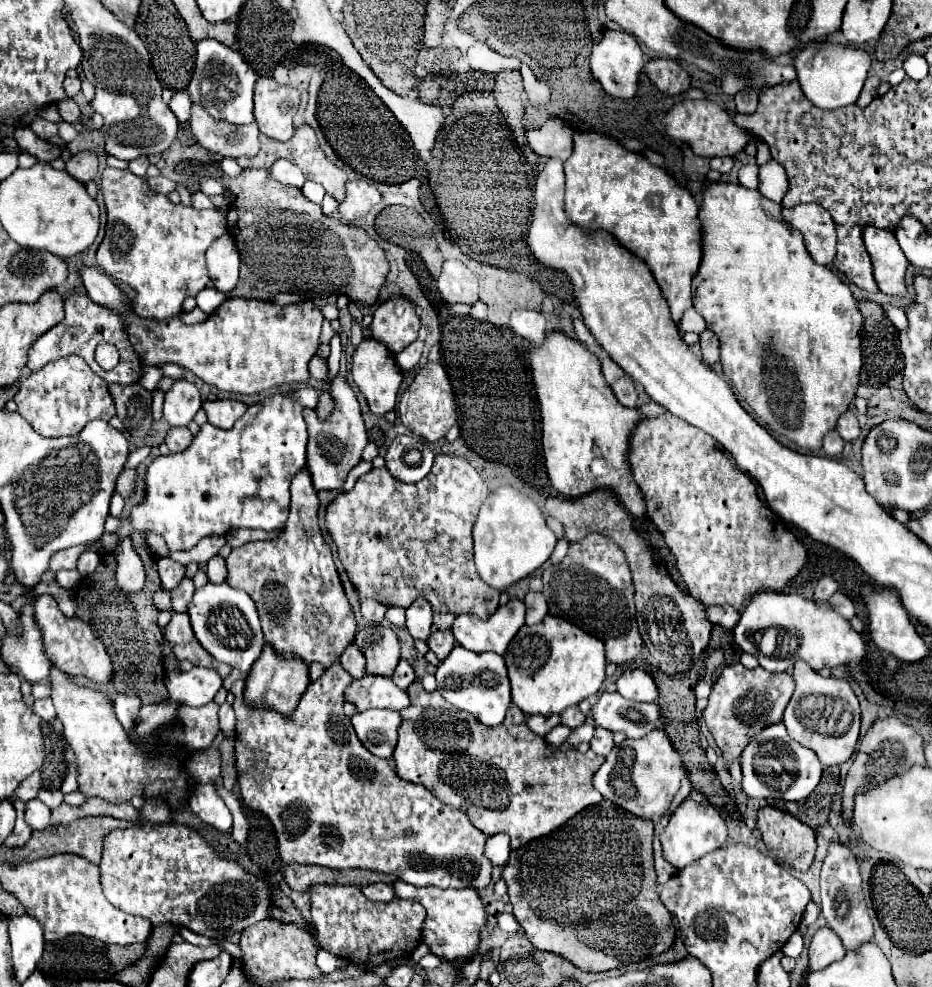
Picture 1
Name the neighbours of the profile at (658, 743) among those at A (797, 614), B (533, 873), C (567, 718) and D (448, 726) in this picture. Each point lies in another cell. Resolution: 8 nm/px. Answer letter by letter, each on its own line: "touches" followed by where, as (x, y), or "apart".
A: apart
B: touches (628, 811)
C: apart
D: touches (593, 783)

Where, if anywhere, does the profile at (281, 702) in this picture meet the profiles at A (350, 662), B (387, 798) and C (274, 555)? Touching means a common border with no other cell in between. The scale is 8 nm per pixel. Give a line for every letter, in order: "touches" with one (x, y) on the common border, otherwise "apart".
A: apart
B: touches (270, 708)
C: touches (285, 659)

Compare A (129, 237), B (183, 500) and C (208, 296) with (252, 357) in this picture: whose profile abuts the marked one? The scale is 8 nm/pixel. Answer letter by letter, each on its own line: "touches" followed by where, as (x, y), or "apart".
A: touches (148, 318)
B: touches (296, 384)
C: touches (218, 307)

